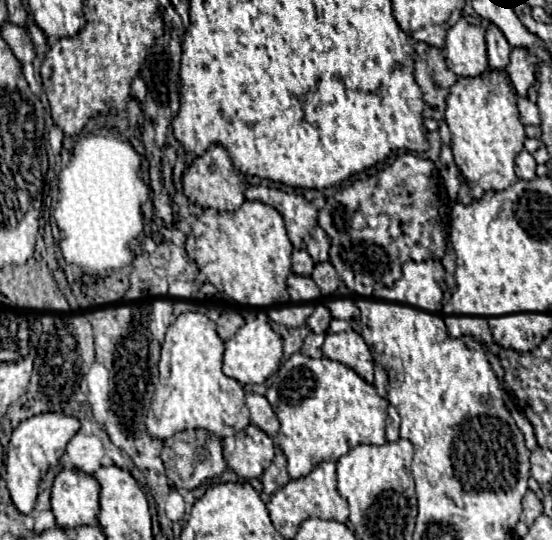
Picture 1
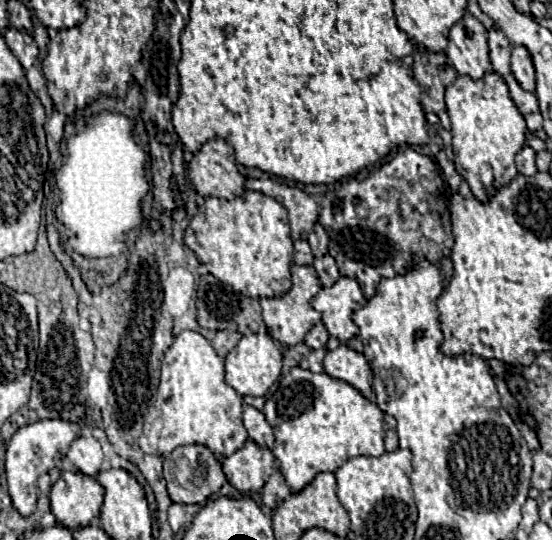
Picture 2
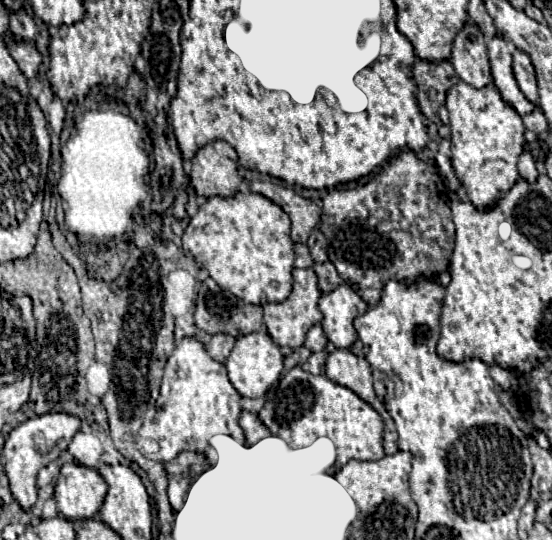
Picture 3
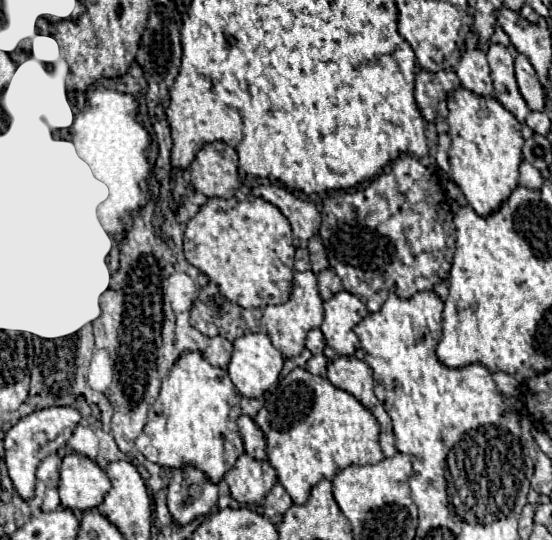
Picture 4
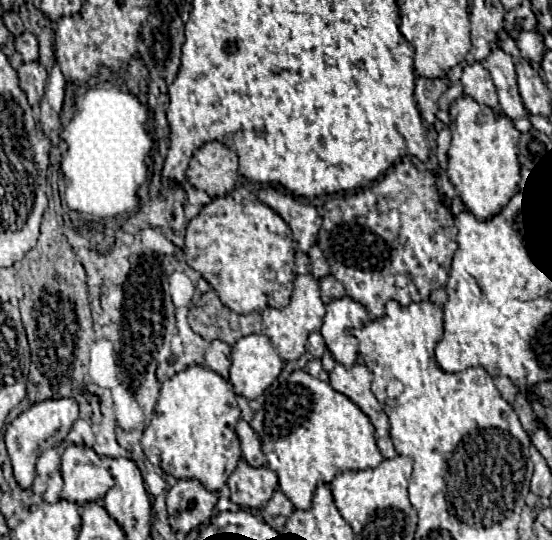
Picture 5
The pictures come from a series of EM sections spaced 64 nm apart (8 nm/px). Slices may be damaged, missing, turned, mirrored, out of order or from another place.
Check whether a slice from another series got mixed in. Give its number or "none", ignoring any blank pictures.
none

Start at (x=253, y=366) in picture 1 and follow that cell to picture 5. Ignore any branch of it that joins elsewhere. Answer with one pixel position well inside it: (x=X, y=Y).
(x=256, y=364)

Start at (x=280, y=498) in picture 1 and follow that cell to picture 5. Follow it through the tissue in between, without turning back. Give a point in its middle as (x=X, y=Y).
(x=321, y=527)

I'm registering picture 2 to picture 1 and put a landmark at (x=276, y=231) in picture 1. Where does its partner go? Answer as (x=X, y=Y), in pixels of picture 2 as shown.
(x=276, y=219)

